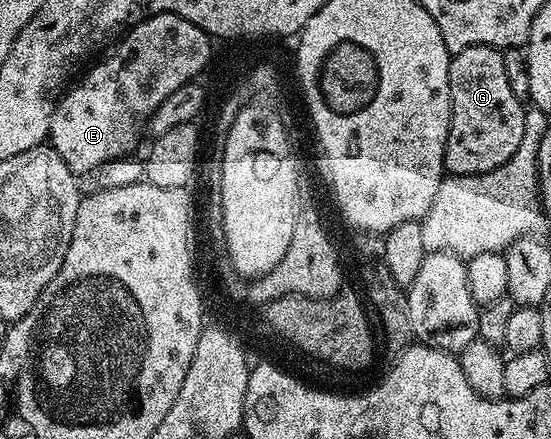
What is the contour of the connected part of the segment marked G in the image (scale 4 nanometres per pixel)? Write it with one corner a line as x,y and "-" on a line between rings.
473,45
454,52
449,65
451,124
445,145
443,170
448,176
484,175
509,161
525,137
524,104
509,89
503,51
489,45

